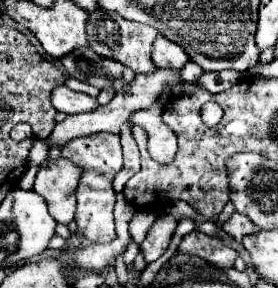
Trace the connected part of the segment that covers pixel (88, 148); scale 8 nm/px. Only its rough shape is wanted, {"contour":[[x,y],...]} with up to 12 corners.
{"contour":[[119,135],[73,139],[61,157],[81,169],[79,235],[117,237],[113,179],[123,167]]}

